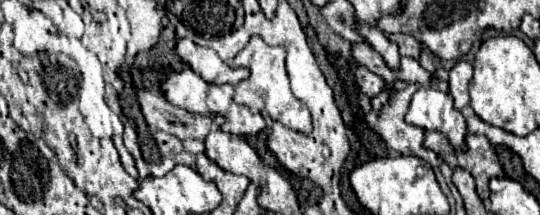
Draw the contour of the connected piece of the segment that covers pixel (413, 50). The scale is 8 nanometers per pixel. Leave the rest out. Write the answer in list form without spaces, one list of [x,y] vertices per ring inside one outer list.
[[[390,34],[390,40],[396,42],[400,46],[400,54],[402,56],[410,56],[410,58],[420,58],[420,42],[410,36],[410,34]]]

